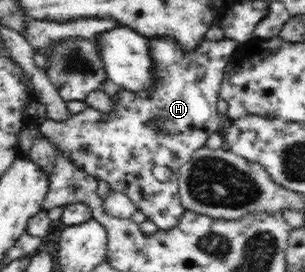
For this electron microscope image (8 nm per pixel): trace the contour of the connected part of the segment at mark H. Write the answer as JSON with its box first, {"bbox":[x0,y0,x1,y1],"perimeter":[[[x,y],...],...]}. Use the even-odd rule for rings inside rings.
{"bbox":[38,35,238,231],"perimeter":[[[150,35],[146,42],[151,61],[149,84],[135,90],[120,86],[120,89],[109,97],[108,110],[86,105],[65,120],[46,117],[38,128],[41,135],[73,167],[98,182],[104,181],[110,187],[110,192],[123,193],[129,197],[134,207],[146,216],[146,220],[156,225],[159,231],[172,231],[178,227],[185,212],[179,198],[180,167],[190,159],[193,151],[205,145],[211,133],[221,128],[224,118],[221,117],[216,102],[220,96],[224,68],[236,51],[238,43],[228,37],[220,41],[204,38],[189,49],[171,35]],[[158,167],[166,167],[170,171],[166,181],[160,181],[160,177],[156,175]]]}

